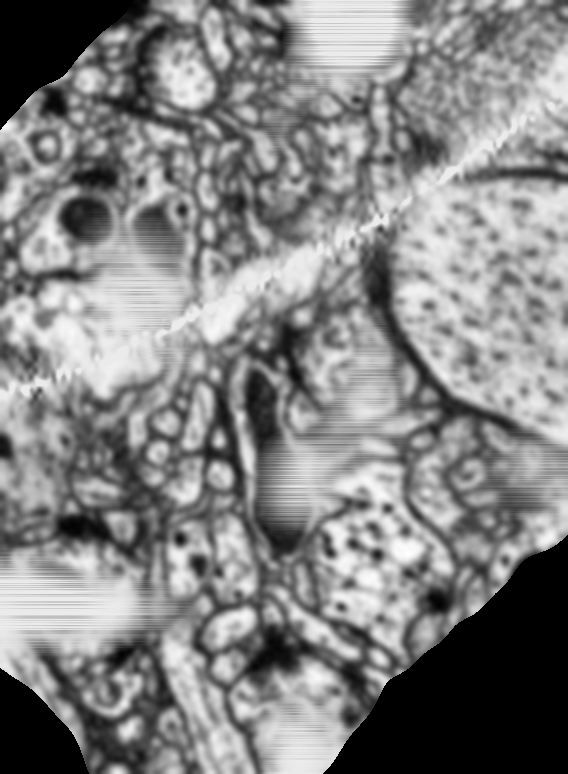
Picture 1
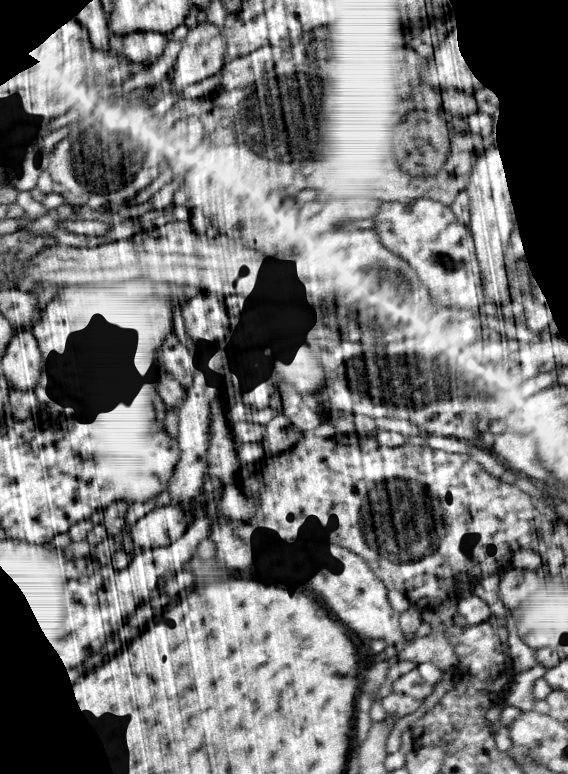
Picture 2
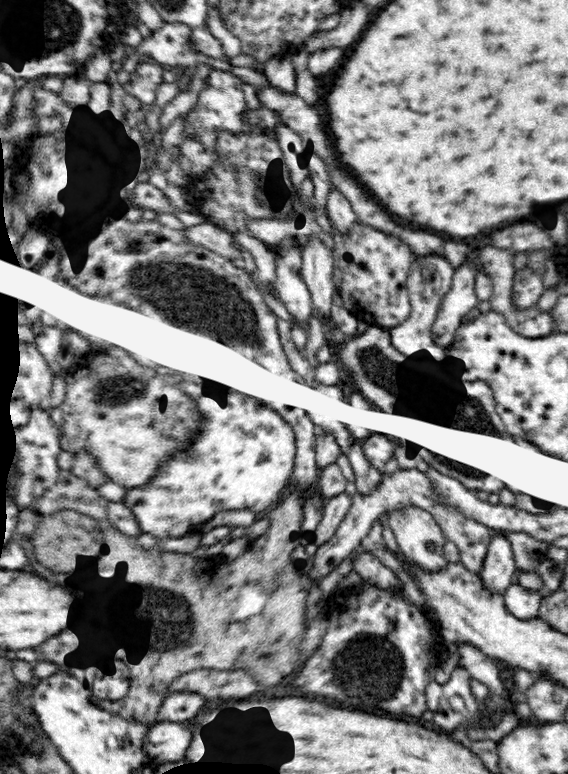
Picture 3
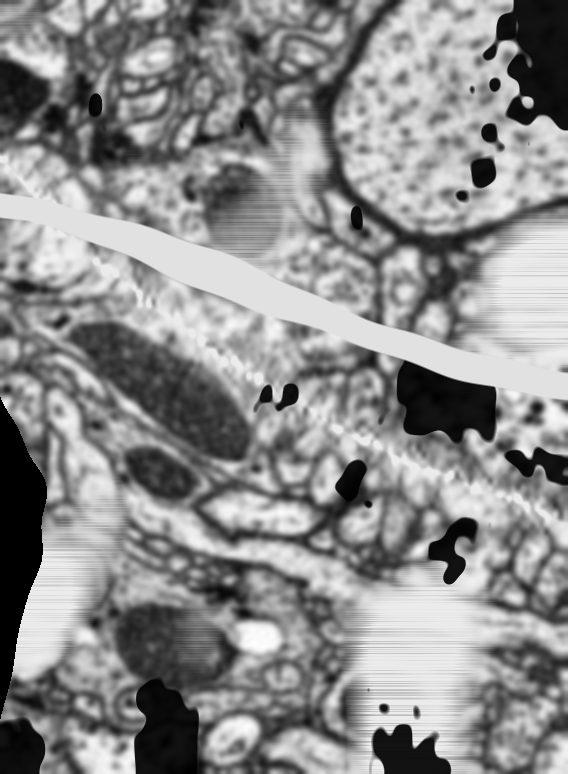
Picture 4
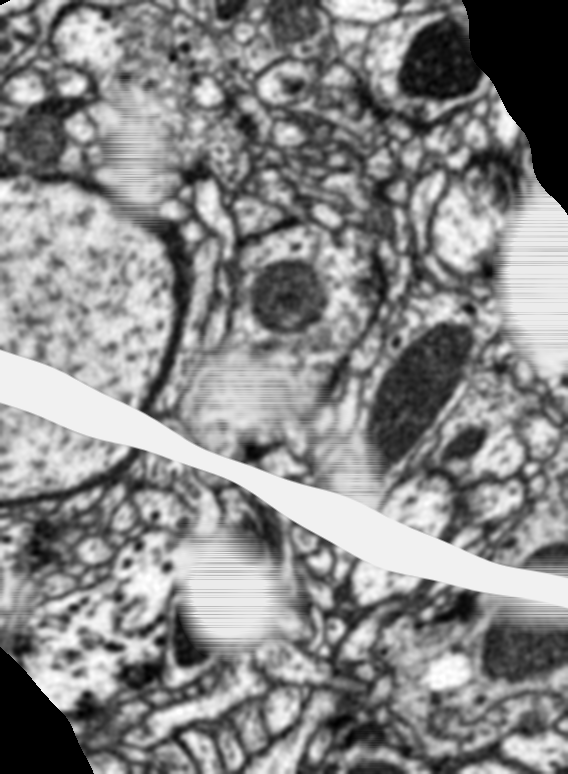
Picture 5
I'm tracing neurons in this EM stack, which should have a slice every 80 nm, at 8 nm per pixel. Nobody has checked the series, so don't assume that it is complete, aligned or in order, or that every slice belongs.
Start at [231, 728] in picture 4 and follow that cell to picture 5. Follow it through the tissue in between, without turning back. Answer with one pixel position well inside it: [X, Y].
[551, 751]

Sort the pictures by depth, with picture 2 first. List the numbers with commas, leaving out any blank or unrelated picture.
2, 4, 5, 3, 1

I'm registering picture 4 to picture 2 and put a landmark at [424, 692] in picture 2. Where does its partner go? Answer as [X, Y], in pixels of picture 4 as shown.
[288, 40]

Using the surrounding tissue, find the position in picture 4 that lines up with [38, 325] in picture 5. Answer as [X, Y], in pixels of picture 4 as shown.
[469, 112]

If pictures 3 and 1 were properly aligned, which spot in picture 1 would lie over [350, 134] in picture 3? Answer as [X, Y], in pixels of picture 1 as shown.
[424, 240]

